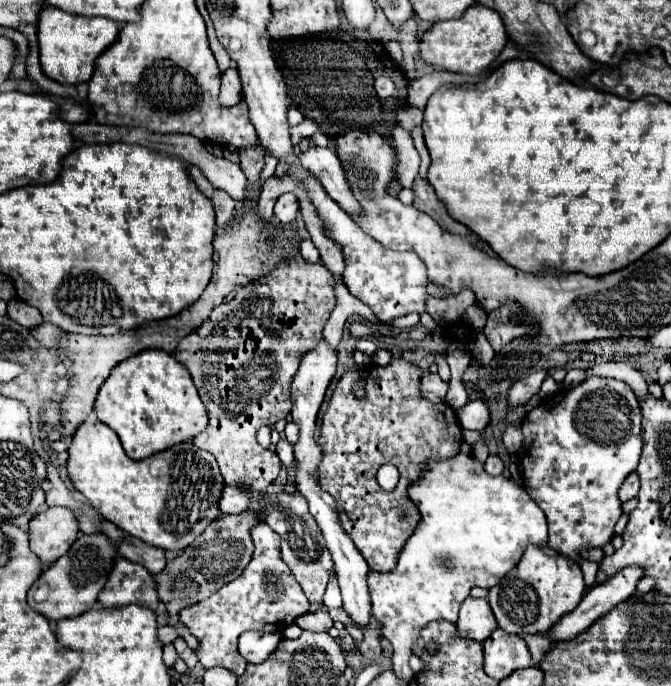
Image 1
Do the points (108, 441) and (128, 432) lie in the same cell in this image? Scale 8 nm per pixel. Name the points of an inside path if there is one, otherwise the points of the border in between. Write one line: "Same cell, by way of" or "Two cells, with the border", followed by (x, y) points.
Two cells, with the border (95, 419), (104, 422), (117, 433), (127, 456), (136, 461), (147, 459), (149, 456), (154, 456), (159, 452), (164, 452), (177, 444), (192, 441)

